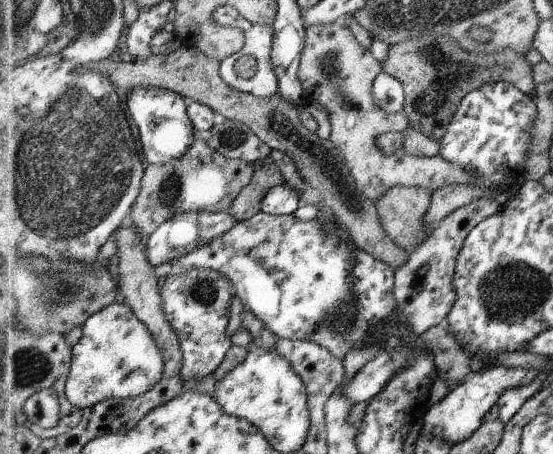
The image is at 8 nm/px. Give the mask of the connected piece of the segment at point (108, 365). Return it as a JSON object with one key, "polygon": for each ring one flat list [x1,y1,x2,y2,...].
{"polygon":[[114,303,93,315,85,325,85,336,73,351,73,368,67,383,69,401,83,410,112,398,137,398,148,393,164,379,166,357,159,348,149,327,136,315,135,309,128,303]]}

